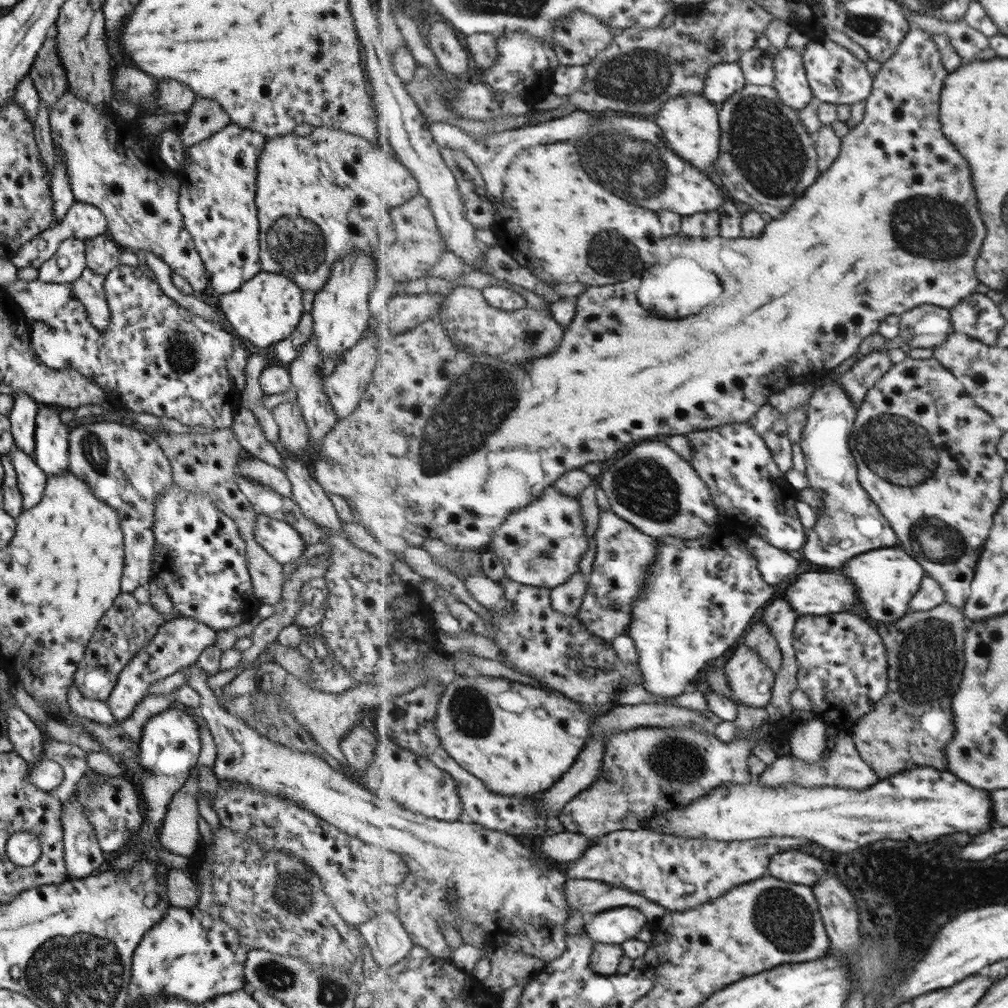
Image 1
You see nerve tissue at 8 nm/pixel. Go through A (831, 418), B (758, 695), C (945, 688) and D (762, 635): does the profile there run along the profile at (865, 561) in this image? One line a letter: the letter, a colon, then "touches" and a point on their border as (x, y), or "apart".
A: touches (872, 550)
B: apart
C: touches (895, 622)
D: apart

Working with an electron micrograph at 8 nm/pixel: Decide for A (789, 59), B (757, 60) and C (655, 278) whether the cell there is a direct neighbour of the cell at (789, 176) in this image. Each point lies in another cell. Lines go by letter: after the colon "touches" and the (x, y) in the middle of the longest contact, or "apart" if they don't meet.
A: touches (782, 100)
B: touches (758, 84)
C: touches (797, 198)

